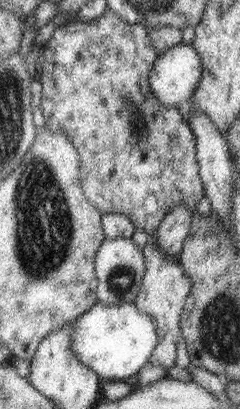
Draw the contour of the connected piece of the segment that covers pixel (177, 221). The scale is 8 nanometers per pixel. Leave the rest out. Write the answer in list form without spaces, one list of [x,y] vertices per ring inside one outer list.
[[[181,204],[167,214],[162,225],[153,233],[155,242],[161,246],[161,250],[165,250],[167,256],[180,258],[196,214],[189,204]]]

